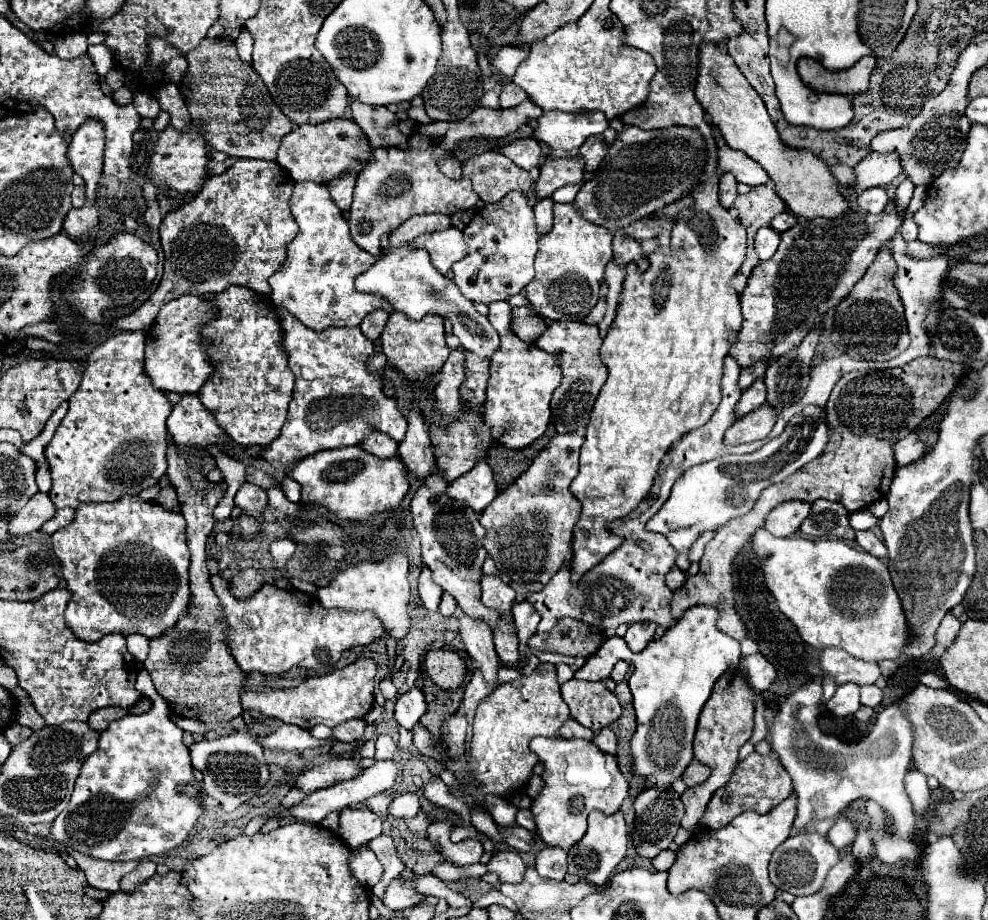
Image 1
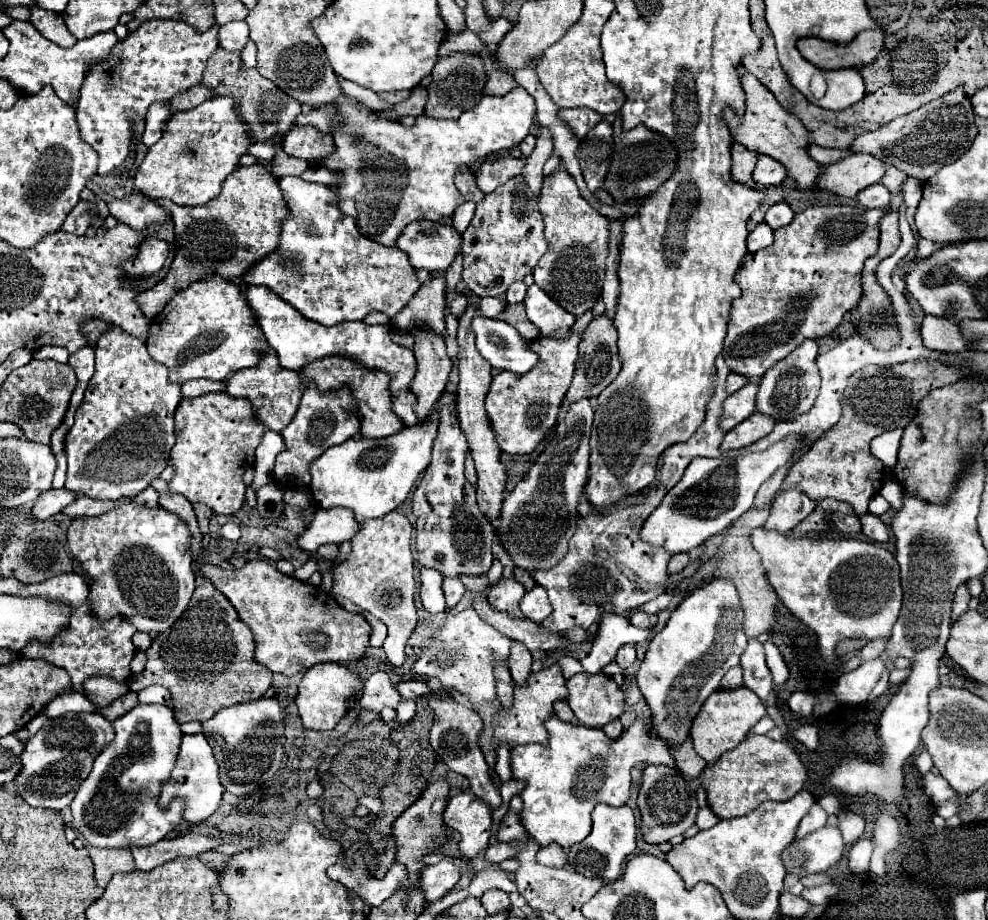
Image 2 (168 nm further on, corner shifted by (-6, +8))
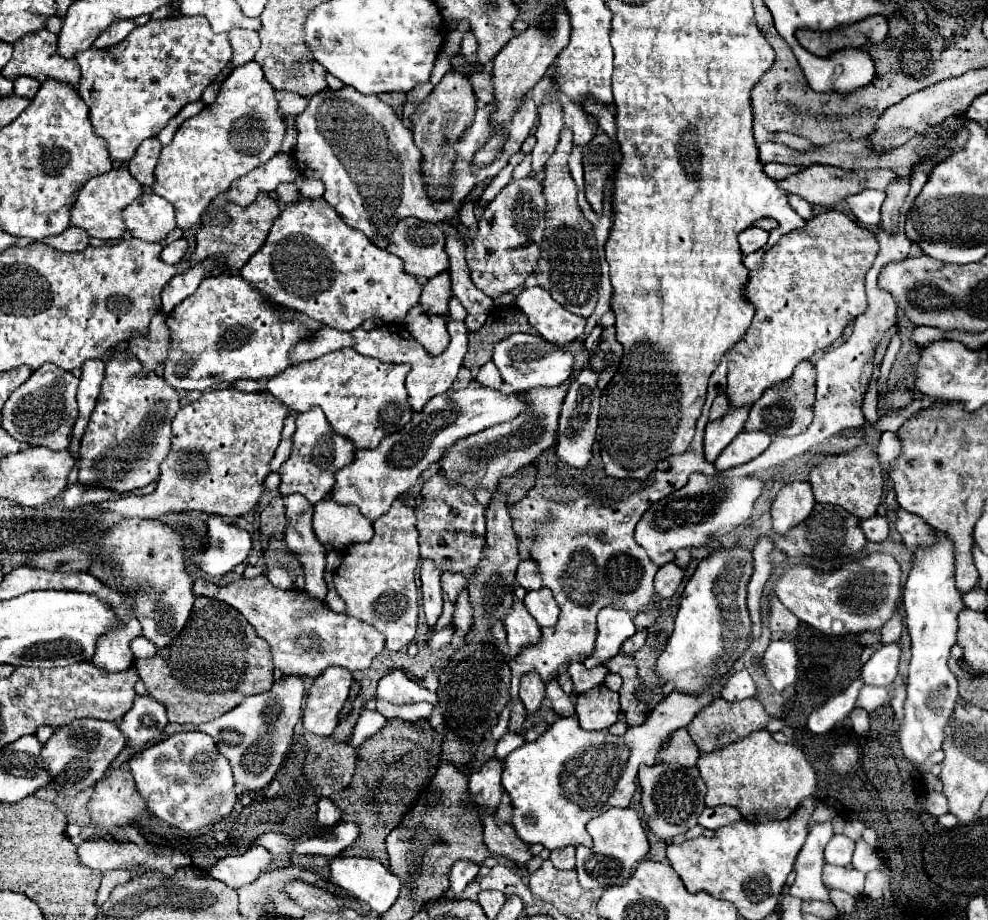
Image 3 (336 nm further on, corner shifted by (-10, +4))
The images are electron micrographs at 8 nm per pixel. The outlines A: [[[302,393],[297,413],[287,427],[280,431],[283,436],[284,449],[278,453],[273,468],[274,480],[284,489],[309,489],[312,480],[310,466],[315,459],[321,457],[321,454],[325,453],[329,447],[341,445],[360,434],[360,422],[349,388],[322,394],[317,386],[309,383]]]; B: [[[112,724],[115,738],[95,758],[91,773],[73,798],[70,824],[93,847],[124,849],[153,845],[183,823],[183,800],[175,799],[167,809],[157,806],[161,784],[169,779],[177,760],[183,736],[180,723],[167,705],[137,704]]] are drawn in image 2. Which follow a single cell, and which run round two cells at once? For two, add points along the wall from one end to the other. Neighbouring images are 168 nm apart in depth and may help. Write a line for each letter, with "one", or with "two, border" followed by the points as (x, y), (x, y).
A: one
B: one

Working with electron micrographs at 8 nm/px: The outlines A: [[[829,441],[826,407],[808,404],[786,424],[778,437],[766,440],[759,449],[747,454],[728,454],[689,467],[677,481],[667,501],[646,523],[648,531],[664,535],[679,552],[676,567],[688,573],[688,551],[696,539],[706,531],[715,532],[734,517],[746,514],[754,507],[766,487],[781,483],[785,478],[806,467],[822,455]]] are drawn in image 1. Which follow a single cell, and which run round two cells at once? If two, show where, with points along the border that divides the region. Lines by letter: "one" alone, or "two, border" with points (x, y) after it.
A: one

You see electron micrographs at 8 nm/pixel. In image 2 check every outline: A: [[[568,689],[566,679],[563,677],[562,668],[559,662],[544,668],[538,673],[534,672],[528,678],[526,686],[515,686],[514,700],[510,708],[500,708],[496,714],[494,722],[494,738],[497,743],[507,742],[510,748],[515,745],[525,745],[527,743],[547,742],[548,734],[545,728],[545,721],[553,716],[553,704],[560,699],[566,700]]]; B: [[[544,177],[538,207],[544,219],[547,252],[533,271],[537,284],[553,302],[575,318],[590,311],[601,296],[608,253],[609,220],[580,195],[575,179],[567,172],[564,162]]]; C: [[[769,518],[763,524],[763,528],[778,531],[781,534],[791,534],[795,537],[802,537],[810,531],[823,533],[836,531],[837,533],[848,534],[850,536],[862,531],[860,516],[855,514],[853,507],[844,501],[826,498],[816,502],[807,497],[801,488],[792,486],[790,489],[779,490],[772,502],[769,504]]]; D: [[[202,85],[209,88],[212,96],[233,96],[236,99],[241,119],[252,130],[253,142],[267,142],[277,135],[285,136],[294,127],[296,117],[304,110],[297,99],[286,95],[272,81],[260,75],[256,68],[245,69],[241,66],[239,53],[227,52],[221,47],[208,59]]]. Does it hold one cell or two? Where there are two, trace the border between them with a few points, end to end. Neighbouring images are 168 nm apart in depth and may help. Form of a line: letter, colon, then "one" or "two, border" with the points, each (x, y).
A: one
B: one
C: two, border (817, 502), (812, 511), (791, 530), (791, 533)
D: one

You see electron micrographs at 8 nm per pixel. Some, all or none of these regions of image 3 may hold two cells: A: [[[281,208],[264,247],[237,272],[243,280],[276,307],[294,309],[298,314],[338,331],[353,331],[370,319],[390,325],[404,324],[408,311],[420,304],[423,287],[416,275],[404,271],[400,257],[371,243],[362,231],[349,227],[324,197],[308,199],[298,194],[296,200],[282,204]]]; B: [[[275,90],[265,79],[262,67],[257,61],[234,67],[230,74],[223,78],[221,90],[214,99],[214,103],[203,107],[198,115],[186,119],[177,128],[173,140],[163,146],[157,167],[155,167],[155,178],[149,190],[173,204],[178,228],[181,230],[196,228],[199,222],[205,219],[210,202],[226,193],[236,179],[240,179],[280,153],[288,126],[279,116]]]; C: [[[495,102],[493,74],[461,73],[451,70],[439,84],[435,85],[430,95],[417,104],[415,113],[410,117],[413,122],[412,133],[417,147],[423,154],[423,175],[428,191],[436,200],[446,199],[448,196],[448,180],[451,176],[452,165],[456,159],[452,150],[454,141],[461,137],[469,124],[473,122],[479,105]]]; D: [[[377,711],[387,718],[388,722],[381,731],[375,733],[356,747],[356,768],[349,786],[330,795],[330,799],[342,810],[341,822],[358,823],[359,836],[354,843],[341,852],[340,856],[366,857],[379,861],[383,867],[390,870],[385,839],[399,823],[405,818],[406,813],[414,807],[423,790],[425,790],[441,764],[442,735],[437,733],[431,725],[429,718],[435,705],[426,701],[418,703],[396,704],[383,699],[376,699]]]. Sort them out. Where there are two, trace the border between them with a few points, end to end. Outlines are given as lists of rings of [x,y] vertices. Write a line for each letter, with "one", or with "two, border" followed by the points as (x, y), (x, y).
A: one
B: one
C: two, border (468, 75), (473, 93), (479, 104)
D: two, border (387, 719), (407, 721), (427, 720)

